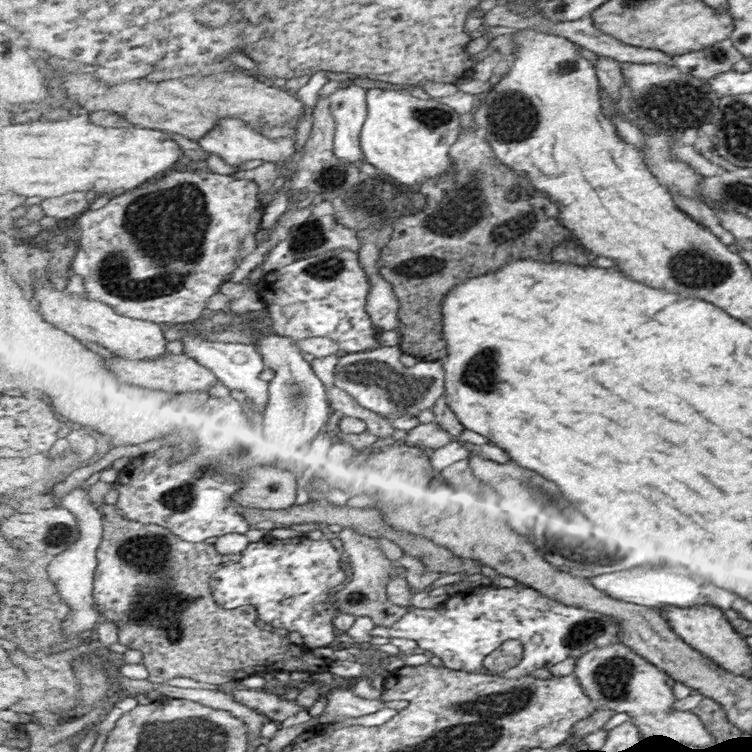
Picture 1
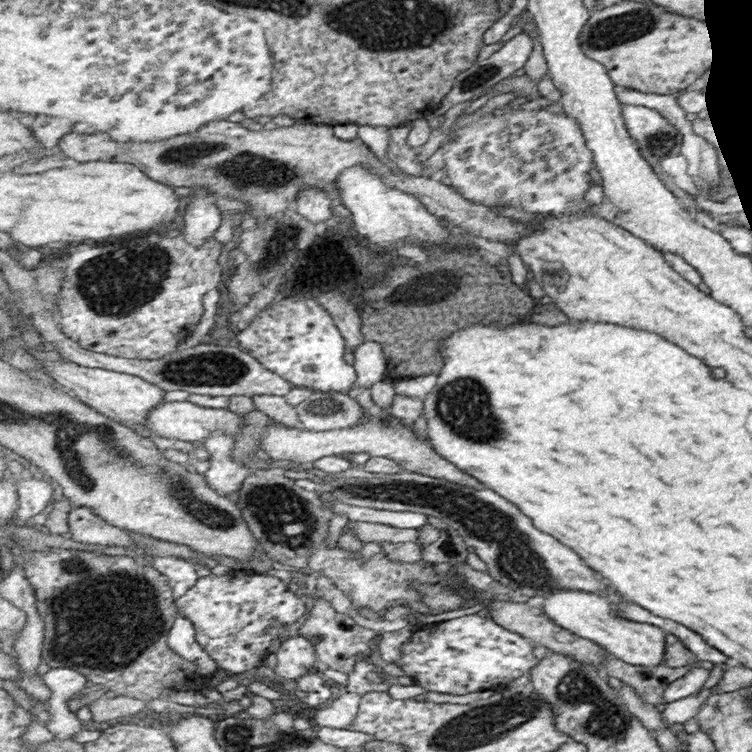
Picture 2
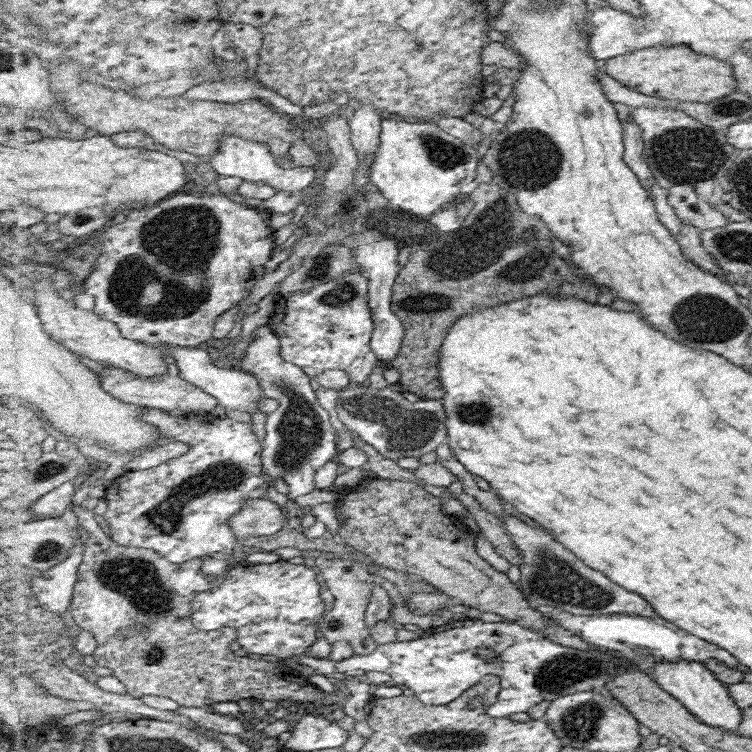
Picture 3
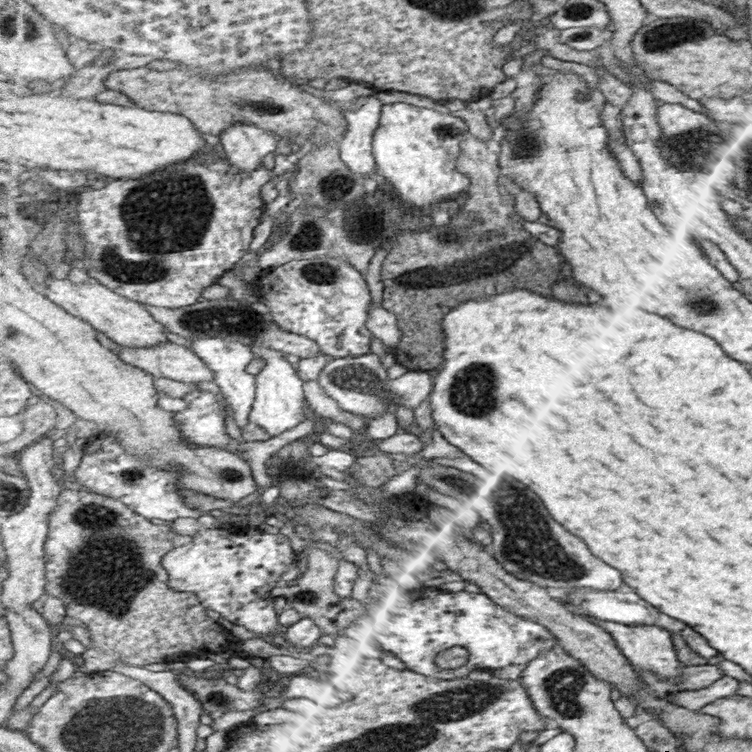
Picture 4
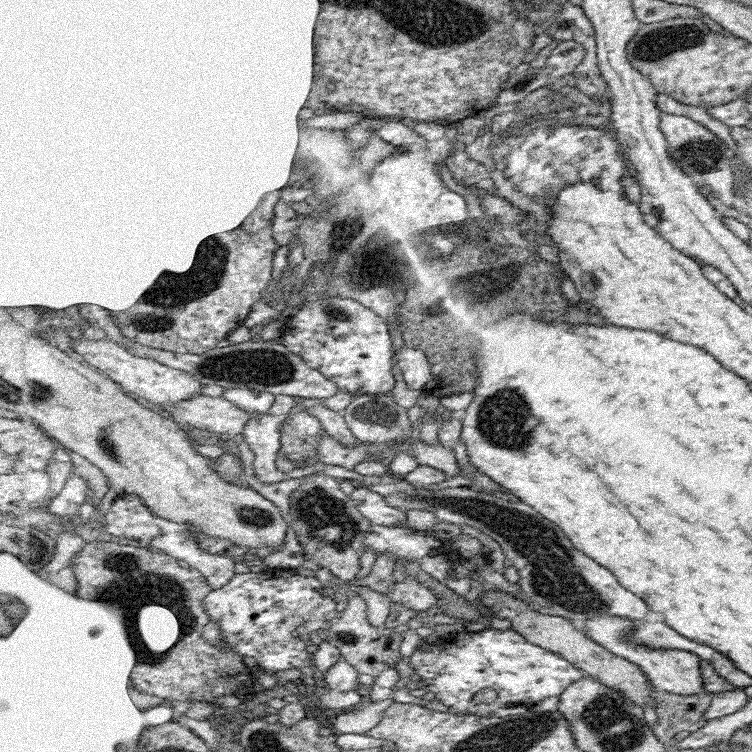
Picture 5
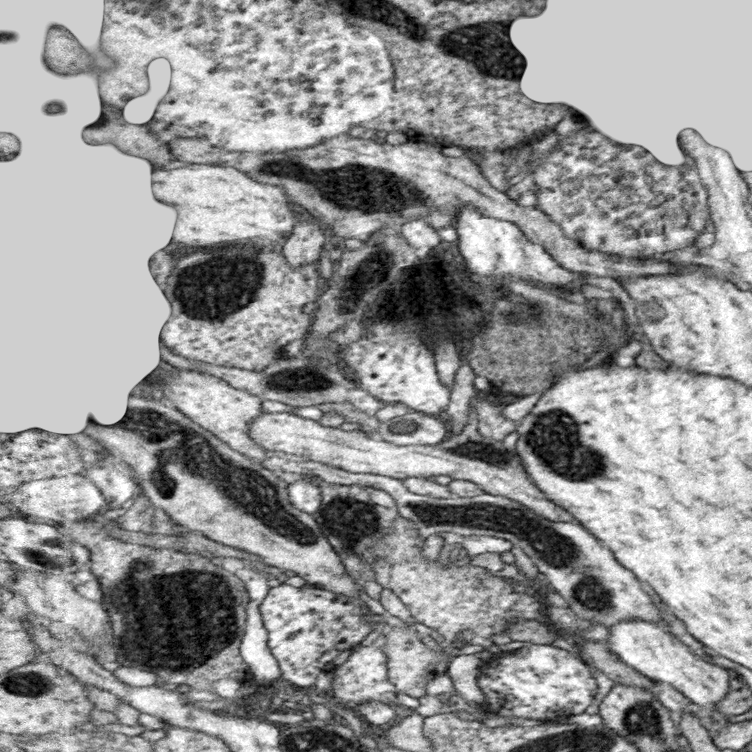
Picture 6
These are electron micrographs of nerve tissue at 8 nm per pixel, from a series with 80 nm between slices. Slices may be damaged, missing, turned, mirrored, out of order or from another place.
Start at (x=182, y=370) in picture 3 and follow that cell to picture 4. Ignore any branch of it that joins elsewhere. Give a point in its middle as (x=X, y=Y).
(x=229, y=360)

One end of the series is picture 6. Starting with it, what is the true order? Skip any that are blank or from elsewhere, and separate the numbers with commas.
6, 2, 5, 4, 1, 3

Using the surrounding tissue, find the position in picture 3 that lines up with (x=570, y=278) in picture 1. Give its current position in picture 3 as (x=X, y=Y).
(x=578, y=324)

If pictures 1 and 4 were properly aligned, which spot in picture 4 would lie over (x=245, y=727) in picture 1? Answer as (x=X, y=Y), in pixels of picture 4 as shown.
(x=180, y=710)

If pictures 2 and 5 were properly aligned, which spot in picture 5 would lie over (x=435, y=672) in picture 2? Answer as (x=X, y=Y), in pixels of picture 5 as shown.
(x=465, y=684)

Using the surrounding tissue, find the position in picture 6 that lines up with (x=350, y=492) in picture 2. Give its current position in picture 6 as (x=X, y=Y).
(x=432, y=513)

